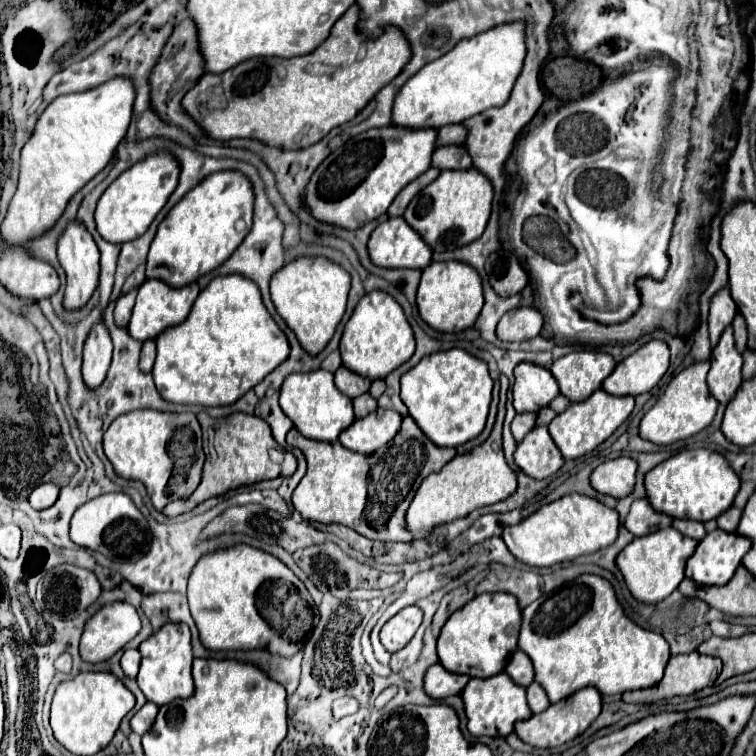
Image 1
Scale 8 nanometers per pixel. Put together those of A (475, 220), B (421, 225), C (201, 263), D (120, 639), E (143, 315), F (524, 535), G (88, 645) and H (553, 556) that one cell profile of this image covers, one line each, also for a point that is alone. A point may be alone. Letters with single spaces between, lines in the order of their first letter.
A B
C
D G
E
F H

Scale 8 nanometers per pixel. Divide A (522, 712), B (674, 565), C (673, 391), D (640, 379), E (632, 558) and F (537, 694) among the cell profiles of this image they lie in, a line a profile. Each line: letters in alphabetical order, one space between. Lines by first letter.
A
B E
C
D
F

